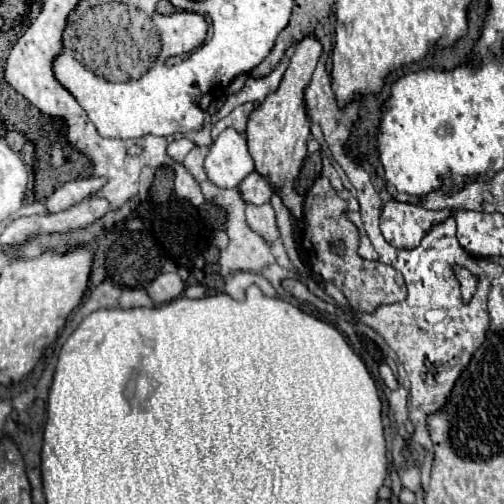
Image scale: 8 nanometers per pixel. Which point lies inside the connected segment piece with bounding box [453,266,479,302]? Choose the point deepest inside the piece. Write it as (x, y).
(468, 282)

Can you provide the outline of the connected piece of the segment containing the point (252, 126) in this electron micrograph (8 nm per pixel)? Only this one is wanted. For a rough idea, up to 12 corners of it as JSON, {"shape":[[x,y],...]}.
{"shape":[[321,42],[295,44],[275,92],[247,122],[255,170],[281,190],[295,220],[293,182],[307,158],[311,82]]}

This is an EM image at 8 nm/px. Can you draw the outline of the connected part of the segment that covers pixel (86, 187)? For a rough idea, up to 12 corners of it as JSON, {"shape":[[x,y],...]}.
{"shape":[[79,178],[47,198],[49,212],[63,212],[103,188],[107,178]]}

